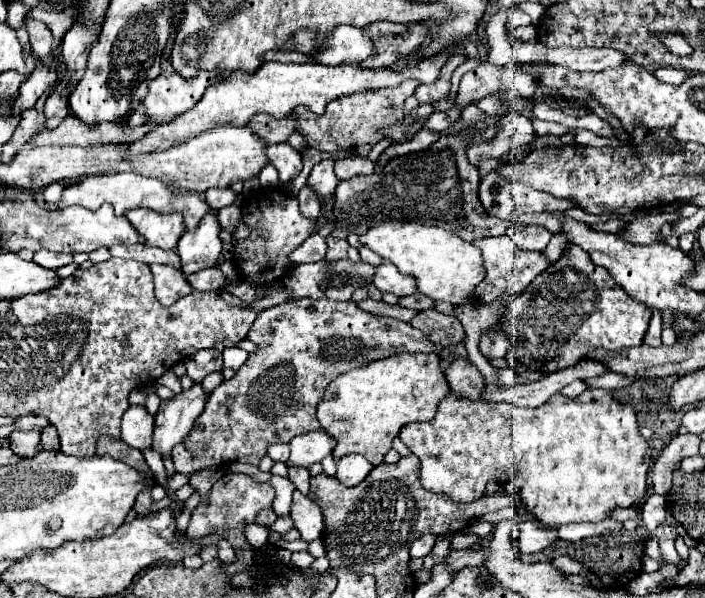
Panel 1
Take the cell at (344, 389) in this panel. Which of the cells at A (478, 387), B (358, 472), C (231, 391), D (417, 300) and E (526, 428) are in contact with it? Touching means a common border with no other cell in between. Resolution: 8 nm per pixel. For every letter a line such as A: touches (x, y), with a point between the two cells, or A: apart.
A: touches (446, 379)
B: touches (361, 454)
C: touches (364, 366)
D: apart
E: touches (423, 420)

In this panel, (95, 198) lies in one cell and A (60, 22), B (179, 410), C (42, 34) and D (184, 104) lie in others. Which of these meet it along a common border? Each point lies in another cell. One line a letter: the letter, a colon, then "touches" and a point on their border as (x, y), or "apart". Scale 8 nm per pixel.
A: apart
B: apart
C: apart
D: apart

